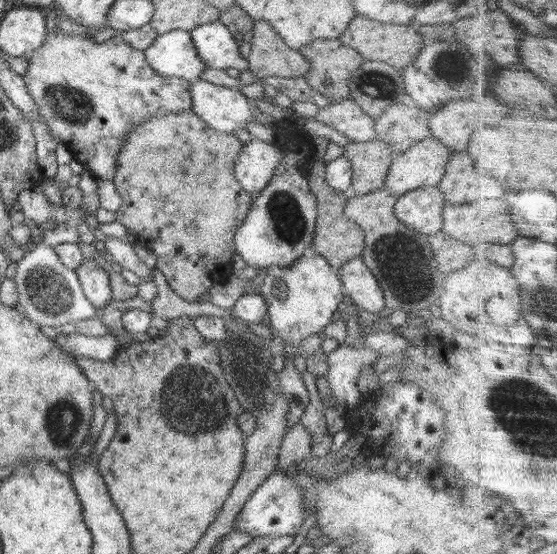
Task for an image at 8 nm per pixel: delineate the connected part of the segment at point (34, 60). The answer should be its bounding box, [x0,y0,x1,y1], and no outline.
[25,28,192,180]

